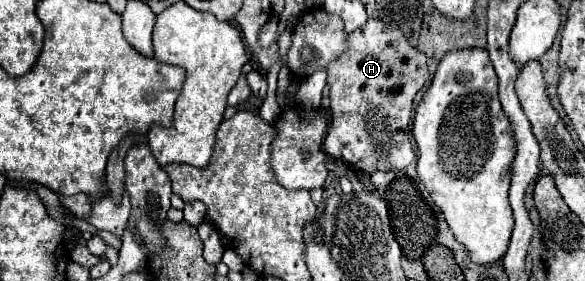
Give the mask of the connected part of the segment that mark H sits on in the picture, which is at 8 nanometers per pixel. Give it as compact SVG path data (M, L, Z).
M370 18L348 36L348 50L328 66L332 120L324 140L324 152L368 174L378 170L404 170L416 160L416 152L410 144L412 106L416 92L428 82L428 78L426 56L418 48L410 46L408 38L398 28L390 28L382 20Z

